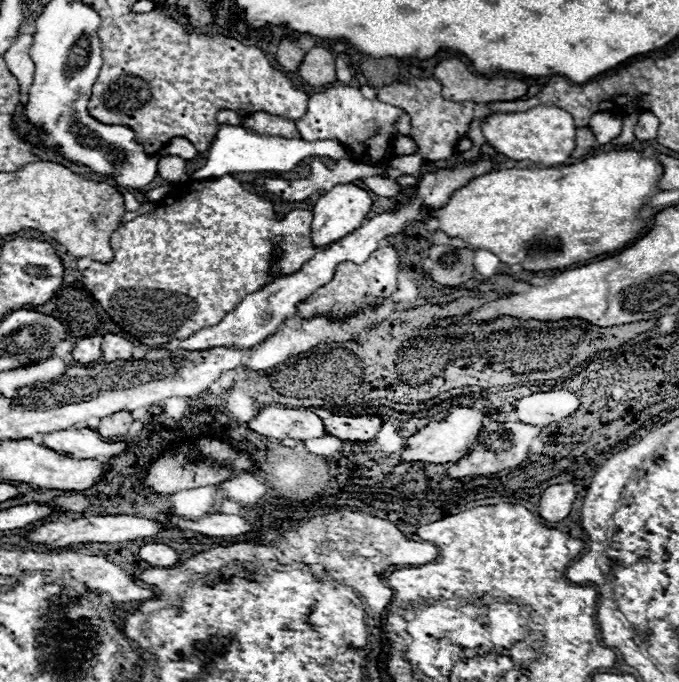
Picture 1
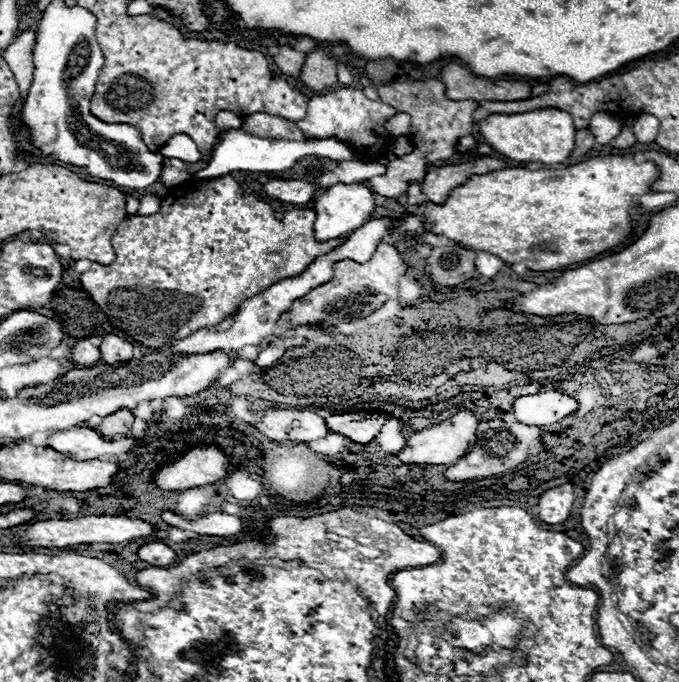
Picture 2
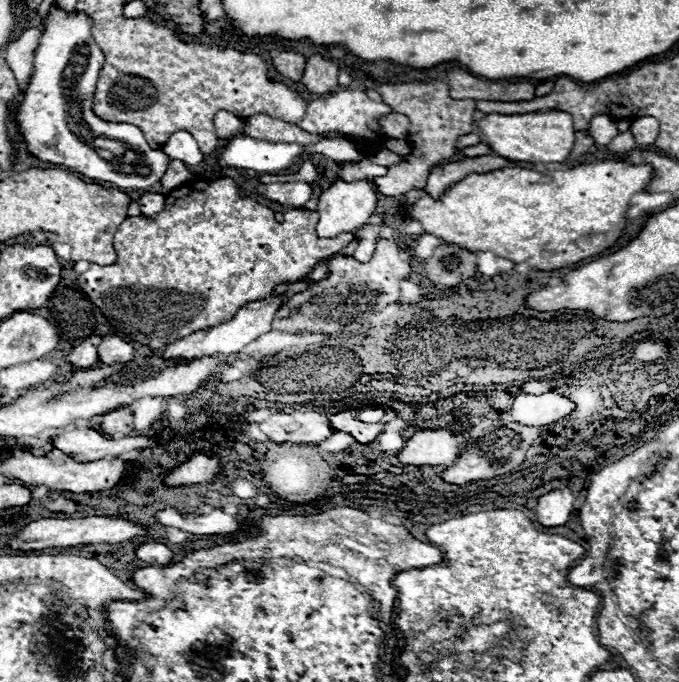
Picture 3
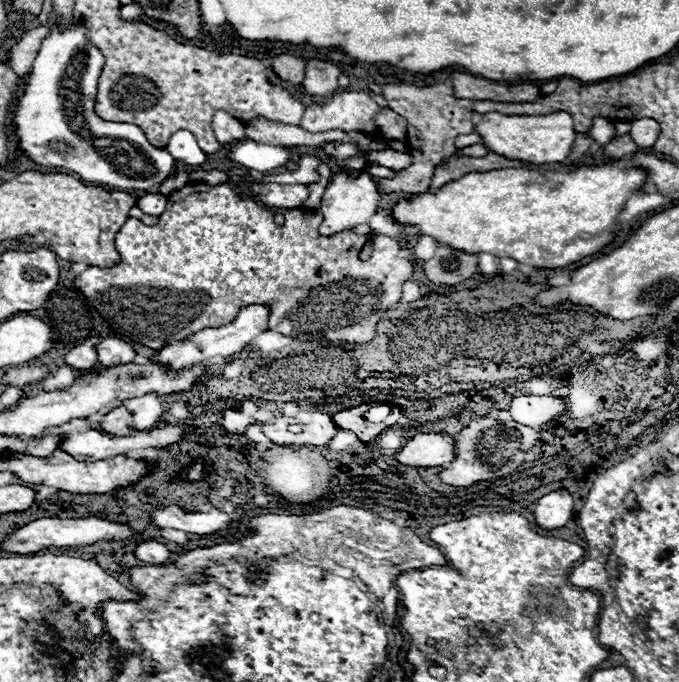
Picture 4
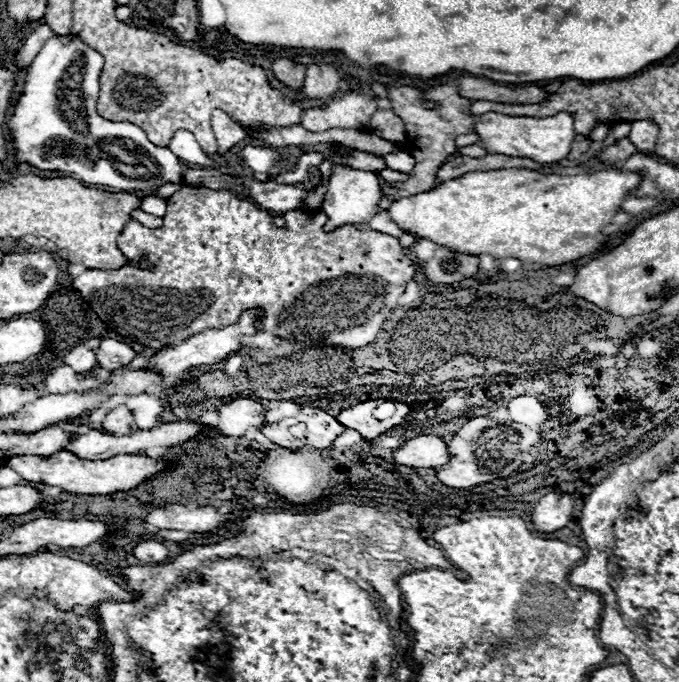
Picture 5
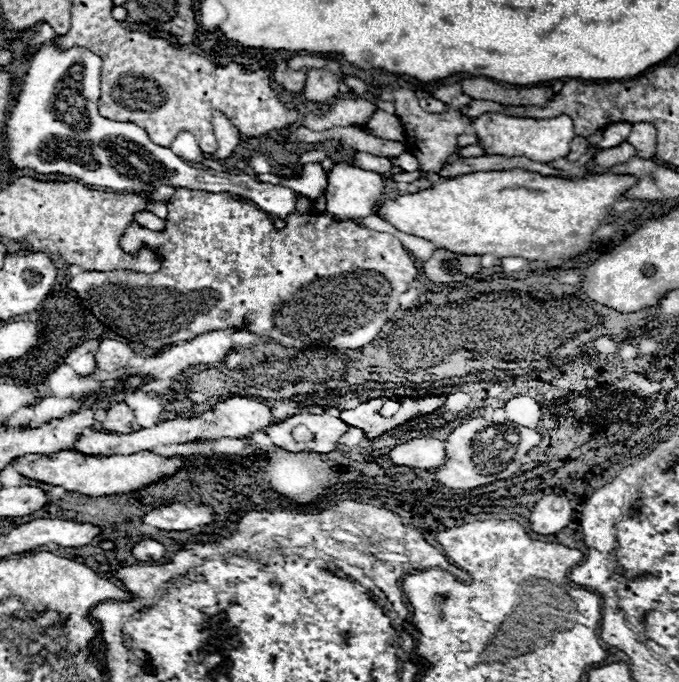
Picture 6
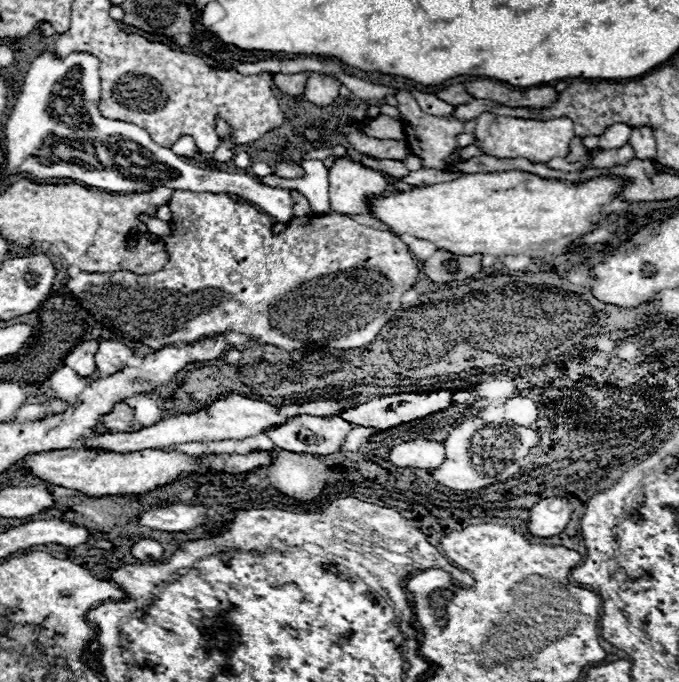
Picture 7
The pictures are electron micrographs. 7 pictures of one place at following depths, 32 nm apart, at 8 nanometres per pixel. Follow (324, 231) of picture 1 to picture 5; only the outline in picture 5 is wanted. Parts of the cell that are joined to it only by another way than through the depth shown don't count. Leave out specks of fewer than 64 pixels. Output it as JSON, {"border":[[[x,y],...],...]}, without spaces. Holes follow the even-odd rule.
{"border":[[[336,166],[330,176],[328,190],[322,200],[322,212],[328,216],[328,222],[324,226],[326,232],[332,232],[340,226],[346,224],[364,224],[368,218],[372,218],[378,212],[378,202],[380,202],[382,190],[380,190],[380,178],[372,172],[364,170],[352,170],[346,166]]]}

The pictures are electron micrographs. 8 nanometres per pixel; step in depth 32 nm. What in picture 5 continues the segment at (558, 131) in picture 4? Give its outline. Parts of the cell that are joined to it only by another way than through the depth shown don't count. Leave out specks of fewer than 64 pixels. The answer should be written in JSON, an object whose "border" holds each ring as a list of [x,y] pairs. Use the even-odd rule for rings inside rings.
{"border":[[[486,112],[480,116],[480,122],[474,126],[476,134],[480,136],[480,144],[494,154],[504,154],[512,158],[528,158],[532,162],[550,164],[564,160],[570,154],[572,140],[576,136],[572,118],[566,112],[546,116],[546,118],[532,118],[532,116],[504,116],[496,112]]]}

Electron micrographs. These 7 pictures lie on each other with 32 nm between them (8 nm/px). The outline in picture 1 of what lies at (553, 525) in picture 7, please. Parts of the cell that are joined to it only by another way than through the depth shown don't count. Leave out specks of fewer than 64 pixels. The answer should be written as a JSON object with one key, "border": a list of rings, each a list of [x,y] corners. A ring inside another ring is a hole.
{"border":[[[572,482],[554,484],[542,492],[538,514],[548,522],[558,522],[570,514],[574,498],[576,498],[576,488]]]}

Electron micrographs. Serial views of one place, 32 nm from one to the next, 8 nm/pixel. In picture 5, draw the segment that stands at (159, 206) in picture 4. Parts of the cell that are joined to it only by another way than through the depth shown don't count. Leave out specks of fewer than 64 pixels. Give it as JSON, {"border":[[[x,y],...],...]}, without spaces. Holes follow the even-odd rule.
{"border":[[[154,195],[145,196],[142,199],[141,210],[162,218],[166,212],[167,201]]]}

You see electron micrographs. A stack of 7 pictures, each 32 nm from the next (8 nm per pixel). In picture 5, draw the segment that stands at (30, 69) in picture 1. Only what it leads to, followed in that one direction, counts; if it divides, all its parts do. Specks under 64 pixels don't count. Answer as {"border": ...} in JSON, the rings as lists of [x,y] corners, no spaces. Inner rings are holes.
{"border":[[[47,24],[39,25],[26,39],[22,41],[21,48],[15,56],[16,66],[20,70],[26,70],[36,54],[40,51],[46,38],[50,38],[54,32],[48,28]]]}

